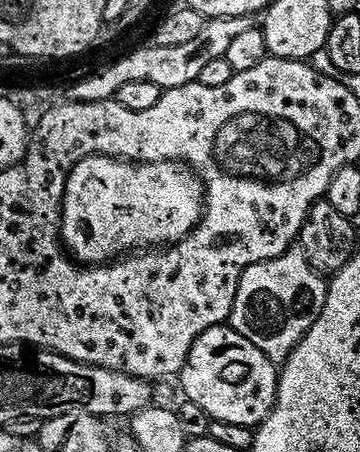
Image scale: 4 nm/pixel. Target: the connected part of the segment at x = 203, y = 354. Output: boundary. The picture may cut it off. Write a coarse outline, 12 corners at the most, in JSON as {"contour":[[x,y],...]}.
{"contour":[[224,325],[197,337],[183,366],[208,420],[255,429],[279,371]]}

